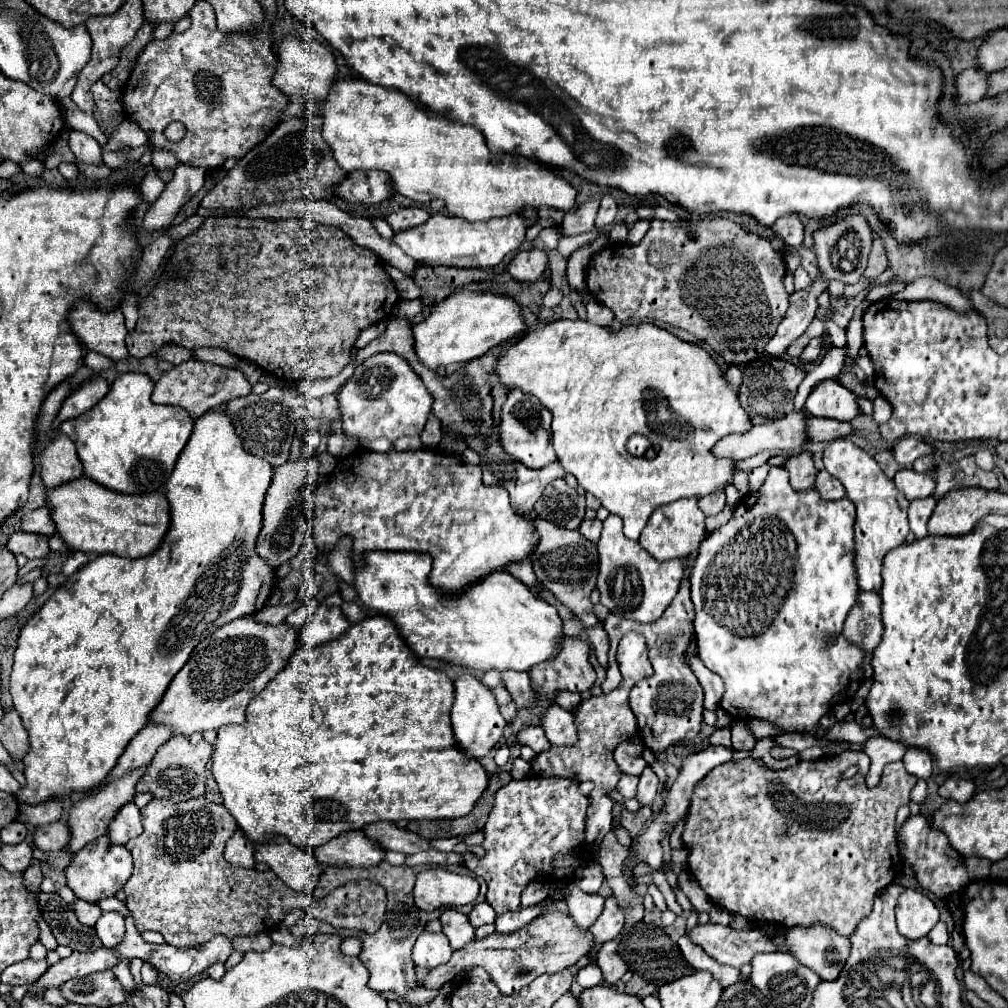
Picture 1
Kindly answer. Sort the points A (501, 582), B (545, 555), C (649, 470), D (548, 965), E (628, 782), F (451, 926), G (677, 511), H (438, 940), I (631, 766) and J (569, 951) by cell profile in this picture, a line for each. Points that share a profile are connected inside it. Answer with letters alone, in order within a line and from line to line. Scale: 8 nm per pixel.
A
B
C
D J
E
F
G
H
I

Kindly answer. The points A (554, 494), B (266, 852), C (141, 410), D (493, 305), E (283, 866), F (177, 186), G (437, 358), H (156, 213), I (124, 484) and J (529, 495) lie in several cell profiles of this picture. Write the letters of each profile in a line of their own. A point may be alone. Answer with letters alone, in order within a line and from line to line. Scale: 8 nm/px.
A
B E
C I
D G
F H
J

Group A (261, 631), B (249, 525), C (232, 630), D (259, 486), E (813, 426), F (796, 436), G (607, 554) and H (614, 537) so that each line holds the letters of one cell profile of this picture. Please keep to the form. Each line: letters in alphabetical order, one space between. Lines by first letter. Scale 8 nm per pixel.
A C
B D
E
F
G H

